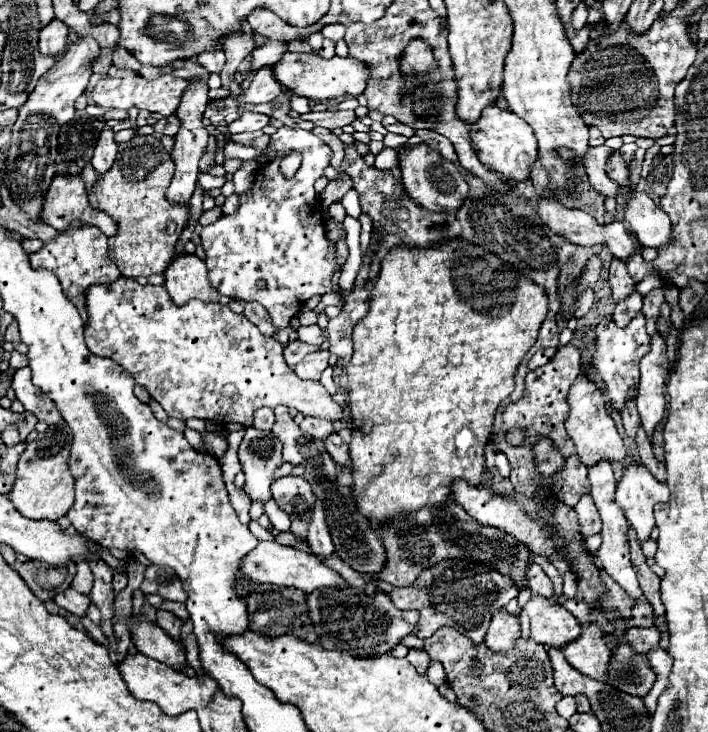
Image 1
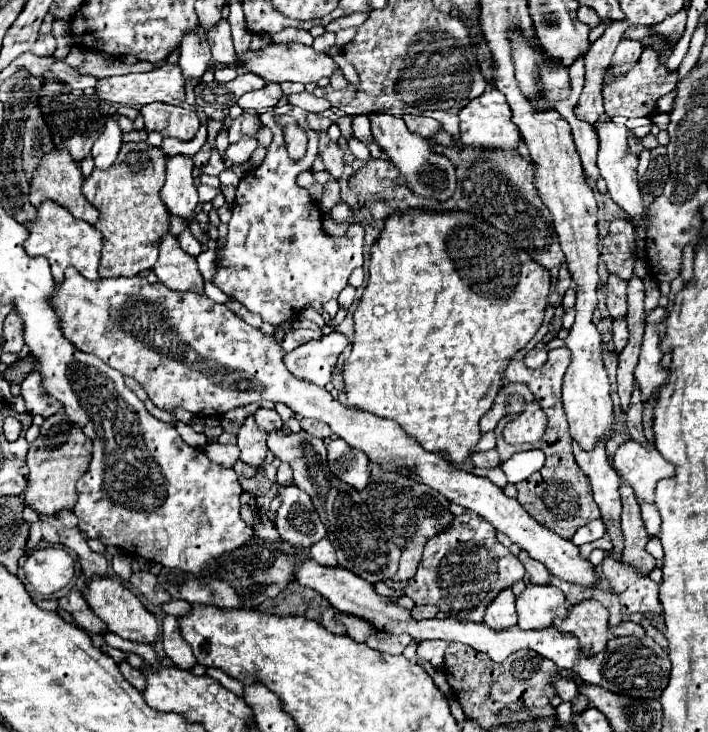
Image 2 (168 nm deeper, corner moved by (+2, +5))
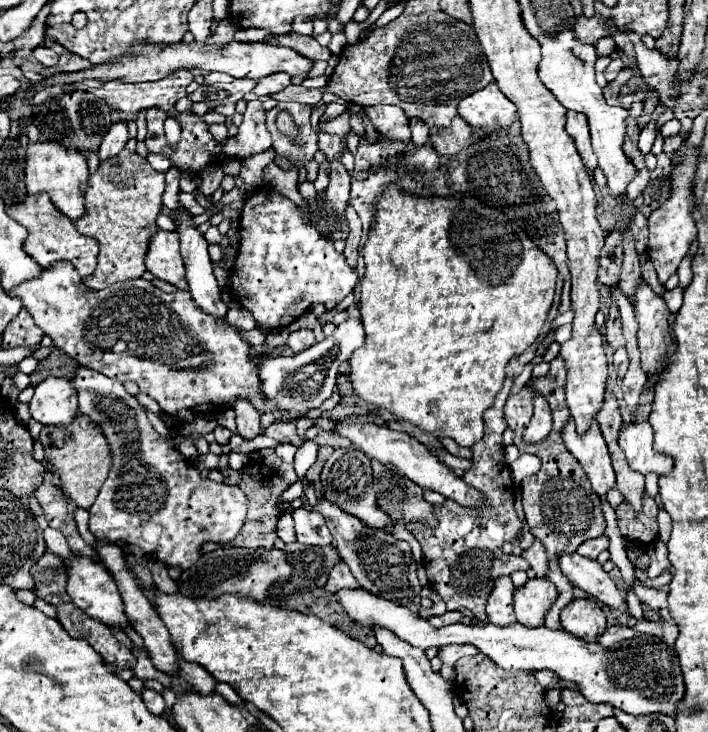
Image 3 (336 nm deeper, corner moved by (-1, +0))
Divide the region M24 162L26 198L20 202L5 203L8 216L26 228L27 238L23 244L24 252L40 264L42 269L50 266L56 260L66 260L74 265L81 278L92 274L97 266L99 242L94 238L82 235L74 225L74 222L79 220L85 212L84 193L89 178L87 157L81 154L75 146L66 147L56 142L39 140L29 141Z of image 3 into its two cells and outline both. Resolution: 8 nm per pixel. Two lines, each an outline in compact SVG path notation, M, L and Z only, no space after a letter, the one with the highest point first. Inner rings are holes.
M29 141L26 147L25 185L27 195L44 192L50 196L52 204L76 222L84 215L84 193L89 178L87 157L80 150L72 147L61 146L50 141Z
M40 192L39 194L26 195L23 201L5 203L5 209L10 218L26 228L27 238L23 244L24 252L40 264L42 269L50 266L56 260L66 260L74 265L81 278L92 274L95 270L99 242L78 232L74 222L52 204L48 194Z

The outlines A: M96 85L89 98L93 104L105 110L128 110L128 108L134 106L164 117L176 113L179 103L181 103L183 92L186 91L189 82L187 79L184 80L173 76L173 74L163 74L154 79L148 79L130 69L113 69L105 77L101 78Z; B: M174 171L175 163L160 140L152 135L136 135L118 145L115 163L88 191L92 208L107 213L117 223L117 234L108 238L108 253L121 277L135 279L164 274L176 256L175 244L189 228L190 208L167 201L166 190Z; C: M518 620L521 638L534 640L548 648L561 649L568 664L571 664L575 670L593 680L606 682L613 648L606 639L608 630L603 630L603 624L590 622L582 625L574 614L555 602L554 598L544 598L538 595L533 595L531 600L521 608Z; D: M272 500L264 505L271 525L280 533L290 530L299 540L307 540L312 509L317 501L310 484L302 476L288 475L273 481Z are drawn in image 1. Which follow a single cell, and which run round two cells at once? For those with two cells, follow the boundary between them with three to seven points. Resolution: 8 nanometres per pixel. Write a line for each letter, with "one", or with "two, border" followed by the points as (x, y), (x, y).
A: one
B: one
C: two, border (582, 625), (579, 635), (559, 648)
D: two, border (272, 498), (286, 513), (289, 519), (289, 529)

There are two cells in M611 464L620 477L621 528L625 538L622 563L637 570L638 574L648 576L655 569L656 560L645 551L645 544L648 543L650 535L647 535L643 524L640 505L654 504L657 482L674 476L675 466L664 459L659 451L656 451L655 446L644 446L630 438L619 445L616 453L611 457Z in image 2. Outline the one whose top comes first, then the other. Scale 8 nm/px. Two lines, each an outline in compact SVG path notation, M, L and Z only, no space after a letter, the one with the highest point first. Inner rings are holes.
M630 438L619 445L611 464L620 480L633 488L639 505L654 504L657 482L675 474L675 466L664 459L655 446L644 446Z
M622 480L619 493L622 504L621 528L625 538L622 563L637 570L638 574L648 576L655 569L656 560L645 551L650 535L647 535L643 524L640 505L634 498L633 488Z

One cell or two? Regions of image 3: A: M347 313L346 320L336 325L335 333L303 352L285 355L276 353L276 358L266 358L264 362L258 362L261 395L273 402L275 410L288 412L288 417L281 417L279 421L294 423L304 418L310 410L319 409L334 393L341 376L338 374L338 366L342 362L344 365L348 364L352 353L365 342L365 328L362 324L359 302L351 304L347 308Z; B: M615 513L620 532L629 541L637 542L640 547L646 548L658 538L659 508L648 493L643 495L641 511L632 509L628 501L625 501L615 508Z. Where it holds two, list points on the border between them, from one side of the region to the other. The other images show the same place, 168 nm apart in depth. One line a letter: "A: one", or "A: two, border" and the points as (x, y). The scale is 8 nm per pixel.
A: one
B: one

